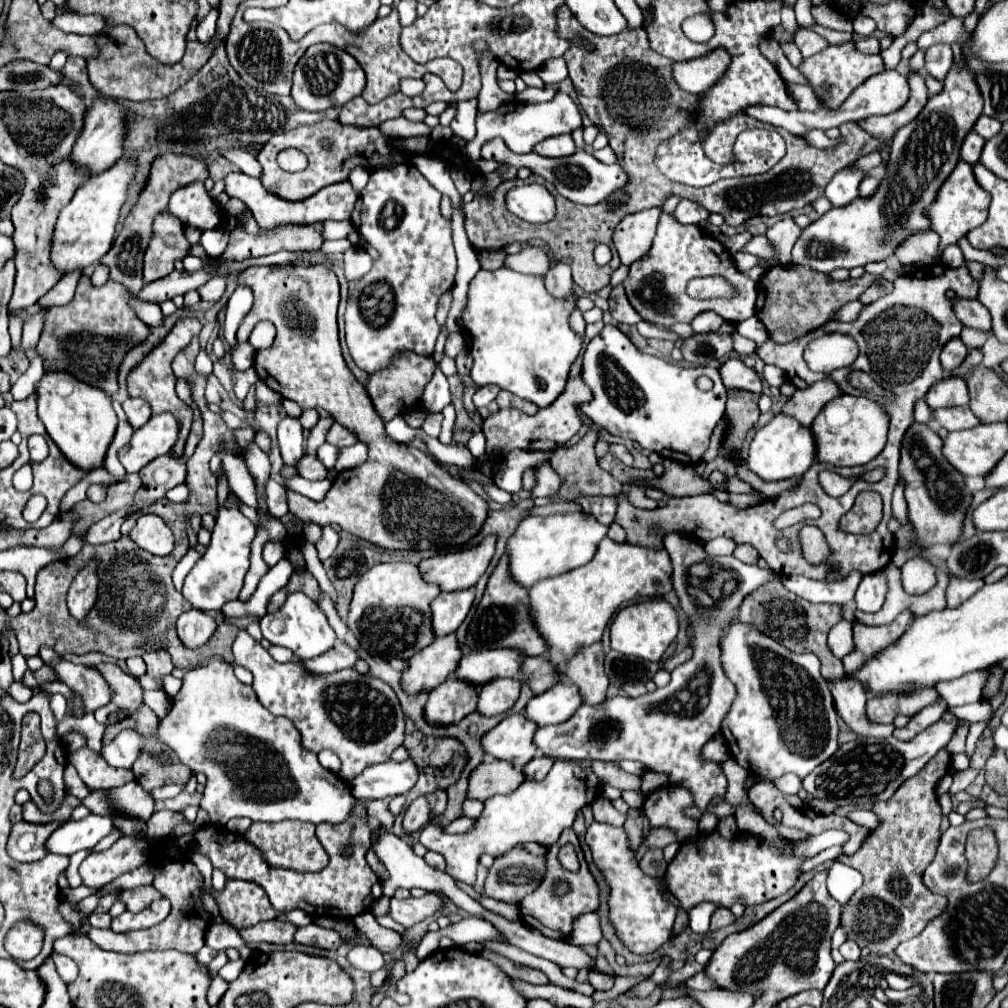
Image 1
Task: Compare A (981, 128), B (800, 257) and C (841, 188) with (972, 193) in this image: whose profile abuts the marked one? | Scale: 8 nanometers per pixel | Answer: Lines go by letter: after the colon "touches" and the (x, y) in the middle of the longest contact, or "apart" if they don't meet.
A: apart
B: touches (937, 194)
C: apart

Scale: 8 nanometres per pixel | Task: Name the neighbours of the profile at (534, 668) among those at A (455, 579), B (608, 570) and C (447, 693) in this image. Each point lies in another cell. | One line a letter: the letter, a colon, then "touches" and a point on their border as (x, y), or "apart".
A: apart
B: touches (552, 665)
C: apart

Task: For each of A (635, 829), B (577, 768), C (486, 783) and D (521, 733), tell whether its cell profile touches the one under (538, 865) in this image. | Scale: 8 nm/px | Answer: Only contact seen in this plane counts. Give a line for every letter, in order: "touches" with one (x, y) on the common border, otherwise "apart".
A: apart
B: touches (519, 845)
C: apart
D: apart

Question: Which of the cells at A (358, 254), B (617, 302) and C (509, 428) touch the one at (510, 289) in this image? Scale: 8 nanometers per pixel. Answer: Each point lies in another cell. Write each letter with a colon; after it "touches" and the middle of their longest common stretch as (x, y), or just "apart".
A: apart
B: apart
C: touches (557, 397)

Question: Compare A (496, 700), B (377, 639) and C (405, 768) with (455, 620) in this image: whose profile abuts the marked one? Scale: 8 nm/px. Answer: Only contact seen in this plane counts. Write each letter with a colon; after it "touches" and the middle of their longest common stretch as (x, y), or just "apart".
A: apart
B: touches (430, 615)
C: apart

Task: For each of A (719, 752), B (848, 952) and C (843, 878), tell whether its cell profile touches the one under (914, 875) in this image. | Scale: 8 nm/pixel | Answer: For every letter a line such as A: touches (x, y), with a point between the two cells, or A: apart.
A: apart
B: touches (855, 942)
C: touches (854, 869)

